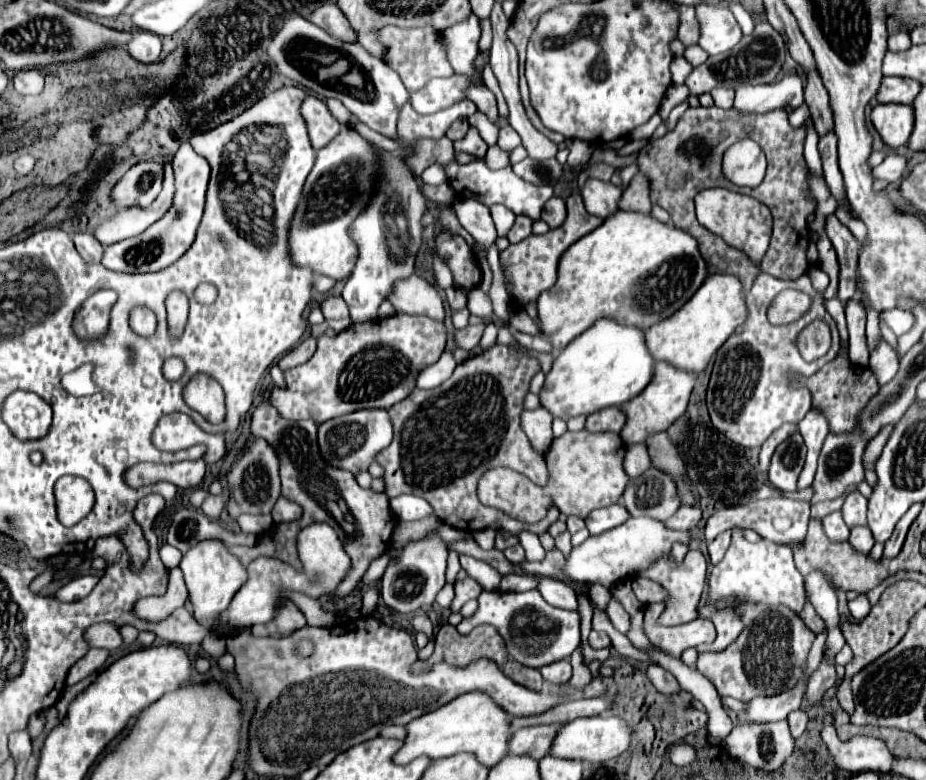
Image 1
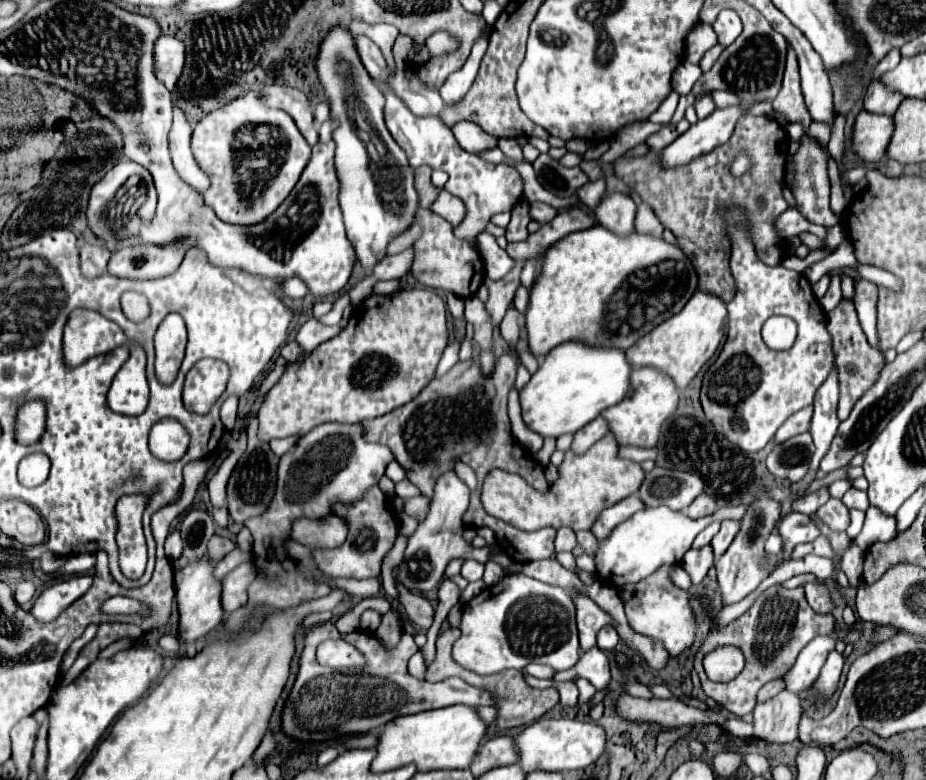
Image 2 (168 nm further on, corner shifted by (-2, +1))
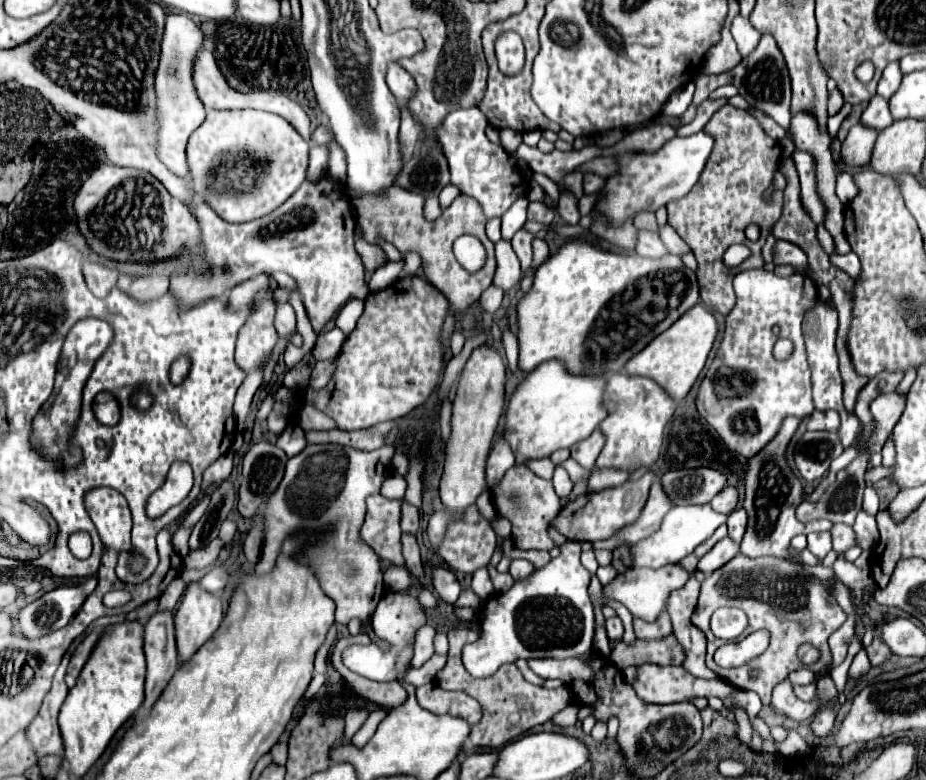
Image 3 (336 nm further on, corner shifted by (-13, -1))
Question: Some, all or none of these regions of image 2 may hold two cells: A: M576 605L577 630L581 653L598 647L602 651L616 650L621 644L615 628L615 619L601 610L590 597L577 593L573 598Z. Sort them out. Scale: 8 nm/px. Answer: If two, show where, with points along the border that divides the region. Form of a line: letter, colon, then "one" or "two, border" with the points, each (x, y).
A: two, border (614, 625), (606, 624), (597, 632), (597, 646)

